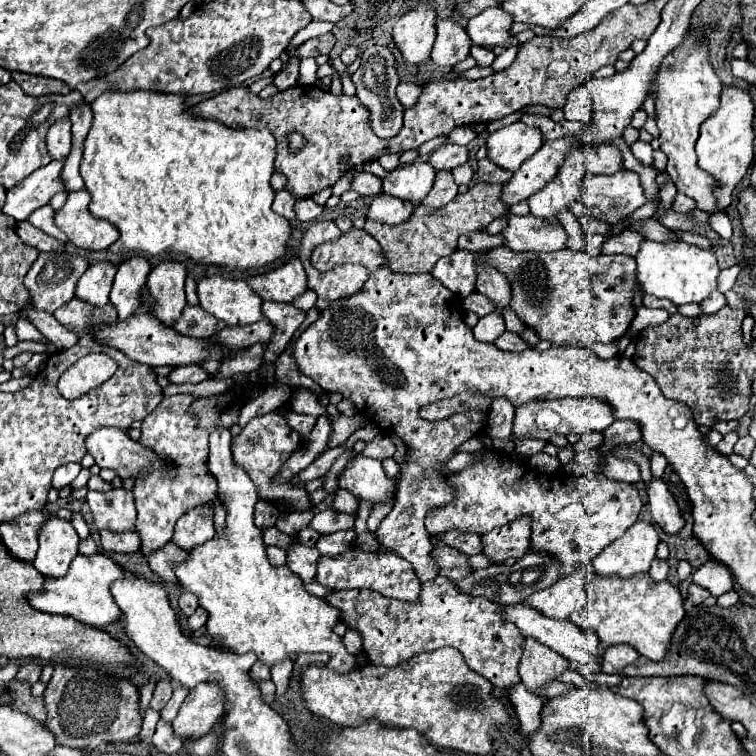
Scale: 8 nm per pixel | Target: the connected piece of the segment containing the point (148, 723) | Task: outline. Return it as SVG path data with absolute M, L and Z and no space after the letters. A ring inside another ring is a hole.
M147 708L145 710L145 718L143 718L143 730L141 730L141 734L139 734L139 740L147 740L147 738L151 738L153 736L153 732L155 732L155 726L157 726L157 722L159 722L159 712L157 710L153 710L153 708Z

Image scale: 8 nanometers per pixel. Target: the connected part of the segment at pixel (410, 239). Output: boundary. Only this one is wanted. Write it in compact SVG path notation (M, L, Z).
M477 182L469 188L467 194L459 194L451 204L431 210L427 206L417 206L417 210L411 214L411 218L403 224L387 226L379 224L367 218L365 222L365 232L371 234L383 248L383 254L389 262L389 268L397 274L421 274L421 272L431 272L435 262L443 256L449 256L451 252L457 250L457 238L465 232L481 230L483 226L488 226L493 220L499 218L509 210L499 198L501 186L499 184L483 184Z

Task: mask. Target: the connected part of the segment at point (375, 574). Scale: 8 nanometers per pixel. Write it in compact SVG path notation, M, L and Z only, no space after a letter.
M356 546L351 550L339 554L339 556L319 556L317 562L317 574L315 580L329 588L329 590L341 590L341 588L369 588L375 592L381 592L383 596L397 598L397 600L419 600L419 590L421 582L415 576L411 564L403 560L401 556L391 554L381 554L381 552L365 552Z

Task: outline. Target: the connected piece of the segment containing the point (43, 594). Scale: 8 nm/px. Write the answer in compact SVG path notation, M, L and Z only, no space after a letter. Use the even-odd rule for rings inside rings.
M77 554L65 576L45 578L41 592L29 594L29 604L39 612L71 616L81 624L101 628L105 624L119 620L119 616L121 616L121 610L117 608L109 586L113 580L119 580L125 576L127 576L127 572L121 566L117 566L111 558L107 558L105 554L93 554L93 556Z

